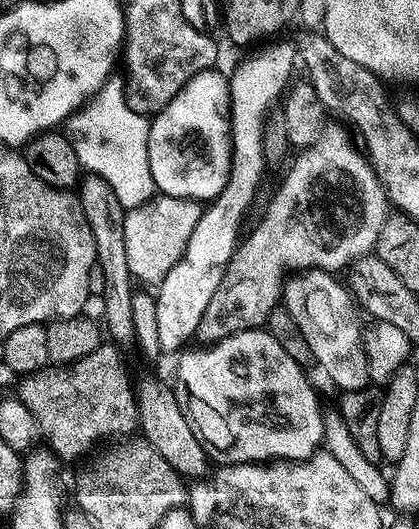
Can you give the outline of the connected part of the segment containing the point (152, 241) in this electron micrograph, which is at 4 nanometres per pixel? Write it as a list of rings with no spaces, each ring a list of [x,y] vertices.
[[[161,194],[140,207],[129,209],[122,229],[130,274],[137,281],[140,279],[152,286],[160,285],[185,252],[202,214],[203,207],[199,201]]]

